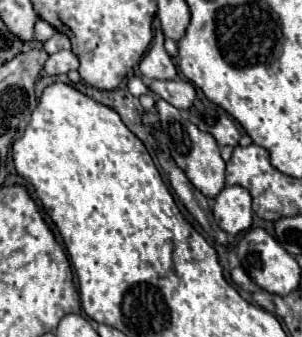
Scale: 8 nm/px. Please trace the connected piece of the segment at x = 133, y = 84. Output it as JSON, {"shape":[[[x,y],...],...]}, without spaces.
{"shape":[[[133,77],[133,79],[129,79],[129,91],[135,95],[135,97],[139,97],[139,95],[145,95],[145,93],[151,93],[151,89],[145,85],[145,81],[141,79],[141,77]]]}

